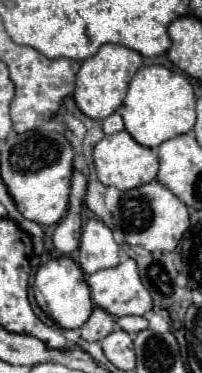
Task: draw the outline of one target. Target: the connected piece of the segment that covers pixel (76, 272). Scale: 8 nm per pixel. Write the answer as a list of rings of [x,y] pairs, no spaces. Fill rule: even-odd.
[[[63,256],[59,260],[49,260],[49,262],[41,264],[41,268],[35,274],[33,292],[35,292],[37,304],[39,304],[39,294],[43,296],[43,300],[49,306],[49,314],[59,328],[81,328],[87,322],[87,318],[91,316],[93,302],[91,302],[89,286],[85,282],[85,276],[83,276],[81,268],[69,256]]]

